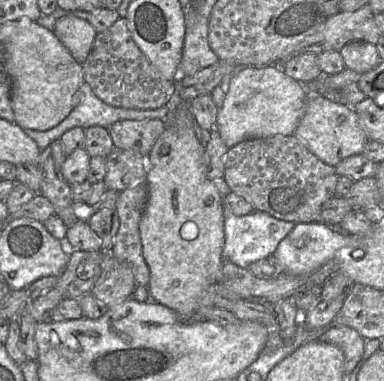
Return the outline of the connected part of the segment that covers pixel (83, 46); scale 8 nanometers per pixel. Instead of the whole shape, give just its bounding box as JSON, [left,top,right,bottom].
[53,16,97,64]

